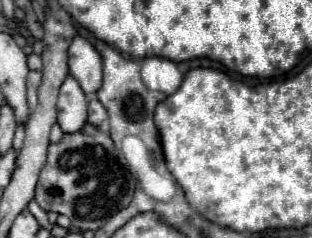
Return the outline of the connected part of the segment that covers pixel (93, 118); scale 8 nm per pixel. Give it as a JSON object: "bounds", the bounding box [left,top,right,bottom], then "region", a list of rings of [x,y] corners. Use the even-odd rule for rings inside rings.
{"bounds":[89,99,107,125],"region":[[[93,99],[93,101],[89,103],[89,123],[91,123],[91,125],[101,125],[105,119],[107,119],[105,107],[103,107],[97,99]]]}

